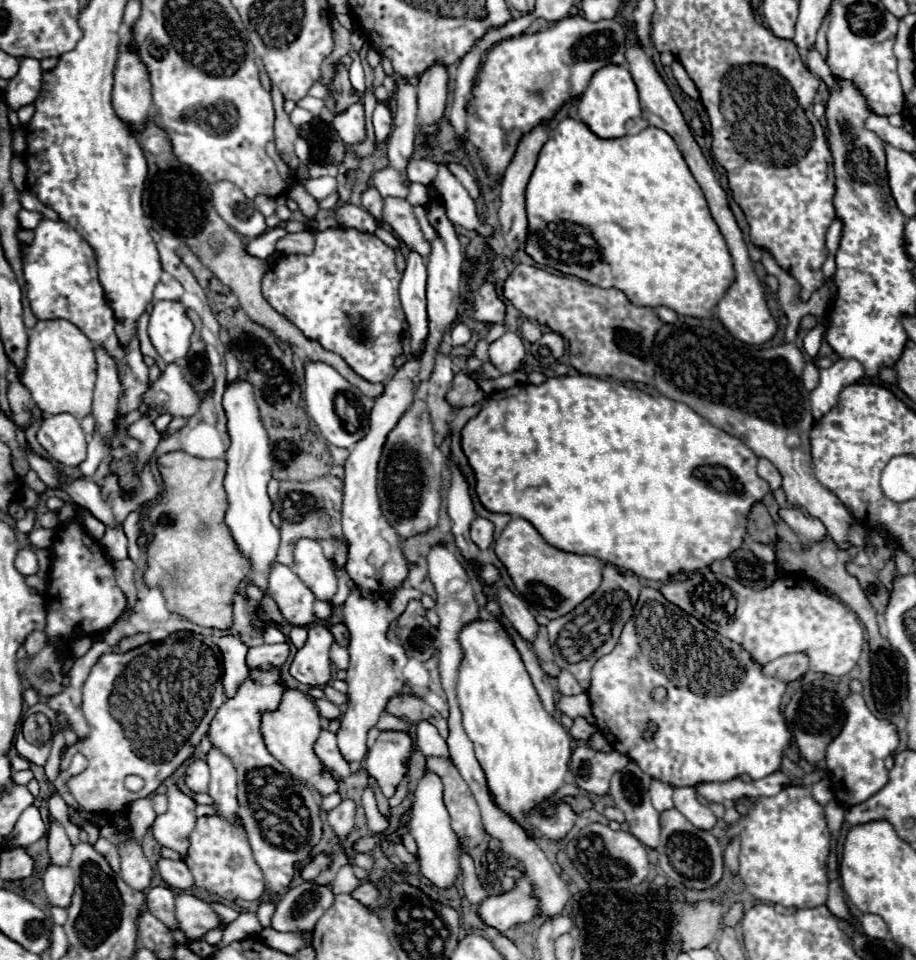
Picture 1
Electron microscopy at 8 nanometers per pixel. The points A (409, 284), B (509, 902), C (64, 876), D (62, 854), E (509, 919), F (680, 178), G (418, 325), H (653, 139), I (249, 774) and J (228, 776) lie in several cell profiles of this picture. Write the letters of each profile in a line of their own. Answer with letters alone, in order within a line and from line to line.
A G
B E
C
D
F H
I
J

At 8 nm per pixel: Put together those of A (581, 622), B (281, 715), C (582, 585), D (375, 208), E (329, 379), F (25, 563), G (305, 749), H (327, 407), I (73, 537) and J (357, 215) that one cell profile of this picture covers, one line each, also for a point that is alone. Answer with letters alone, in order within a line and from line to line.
A
B G
C
D
E H
F
I
J

